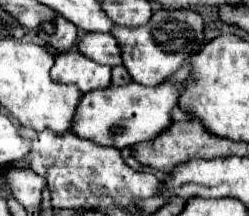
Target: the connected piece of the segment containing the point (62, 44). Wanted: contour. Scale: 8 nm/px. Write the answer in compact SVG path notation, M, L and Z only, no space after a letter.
M59 16L55 22L55 32L47 34L41 30L39 38L43 42L47 42L51 48L55 48L55 52L67 52L67 50L71 50L71 46L77 40L77 28L63 16Z

